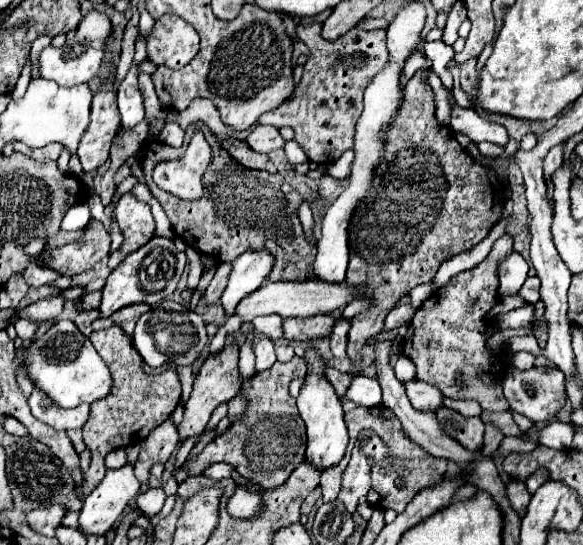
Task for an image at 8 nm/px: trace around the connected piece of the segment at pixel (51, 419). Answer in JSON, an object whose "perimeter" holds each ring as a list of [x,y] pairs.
{"perimeter":[[[33,388],[31,398],[29,398],[29,408],[37,420],[41,420],[57,430],[83,428],[83,424],[89,418],[89,404],[81,404],[77,408],[65,410],[59,404],[55,404],[51,398],[47,398],[39,388]]]}

